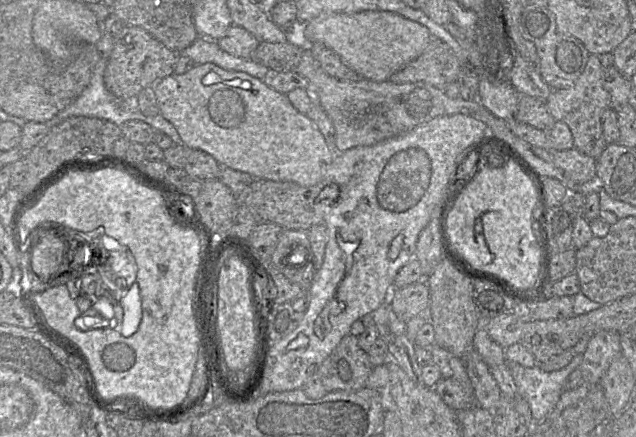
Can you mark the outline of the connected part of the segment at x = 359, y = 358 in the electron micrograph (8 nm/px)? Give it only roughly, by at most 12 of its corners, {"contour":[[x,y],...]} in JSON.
{"contour":[[346,335],[318,368],[327,392],[366,386],[373,369]]}

